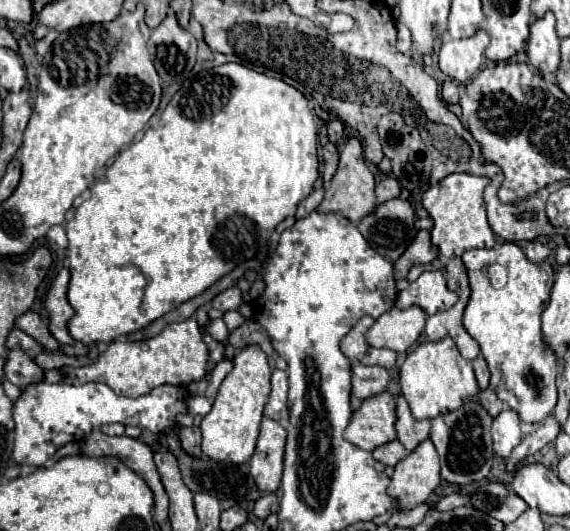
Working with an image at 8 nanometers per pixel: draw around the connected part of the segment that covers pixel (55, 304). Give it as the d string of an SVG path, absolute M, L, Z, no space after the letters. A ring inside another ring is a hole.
M60 269L56 279L52 281L44 307L48 311L48 319L50 319L50 333L58 343L66 343L66 345L74 345L74 339L68 333L68 319L74 315L74 309L70 307L68 299L66 299L66 291L68 291L68 281L70 281L70 271L68 269Z

